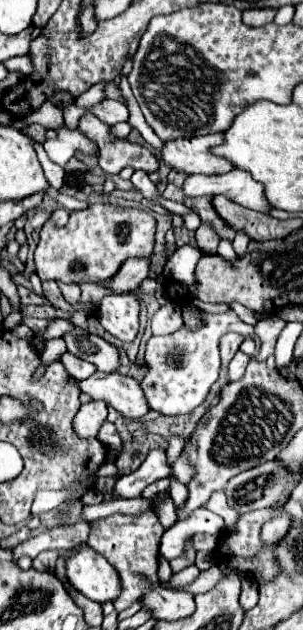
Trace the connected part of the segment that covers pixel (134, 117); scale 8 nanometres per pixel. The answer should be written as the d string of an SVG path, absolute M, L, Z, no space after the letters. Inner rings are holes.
M123 76L120 82L122 94L126 100L126 106L129 110L128 123L139 131L143 139L155 149L163 147L163 141L153 132L152 128L147 124L138 102L136 101L127 77Z

